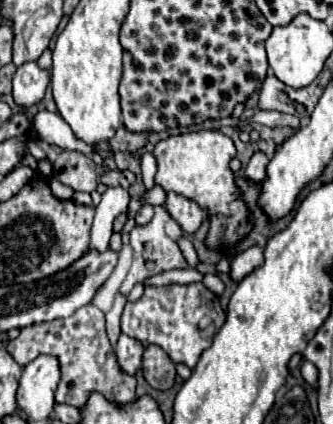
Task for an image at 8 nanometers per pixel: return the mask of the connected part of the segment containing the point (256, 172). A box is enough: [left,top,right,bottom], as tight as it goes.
[245,153,269,183]

